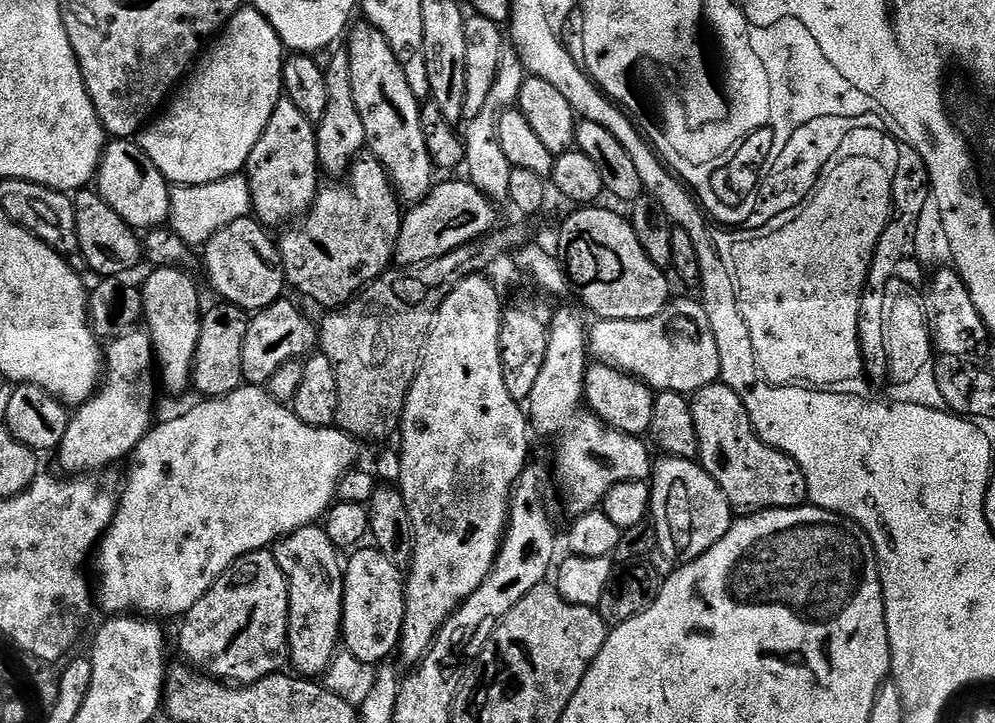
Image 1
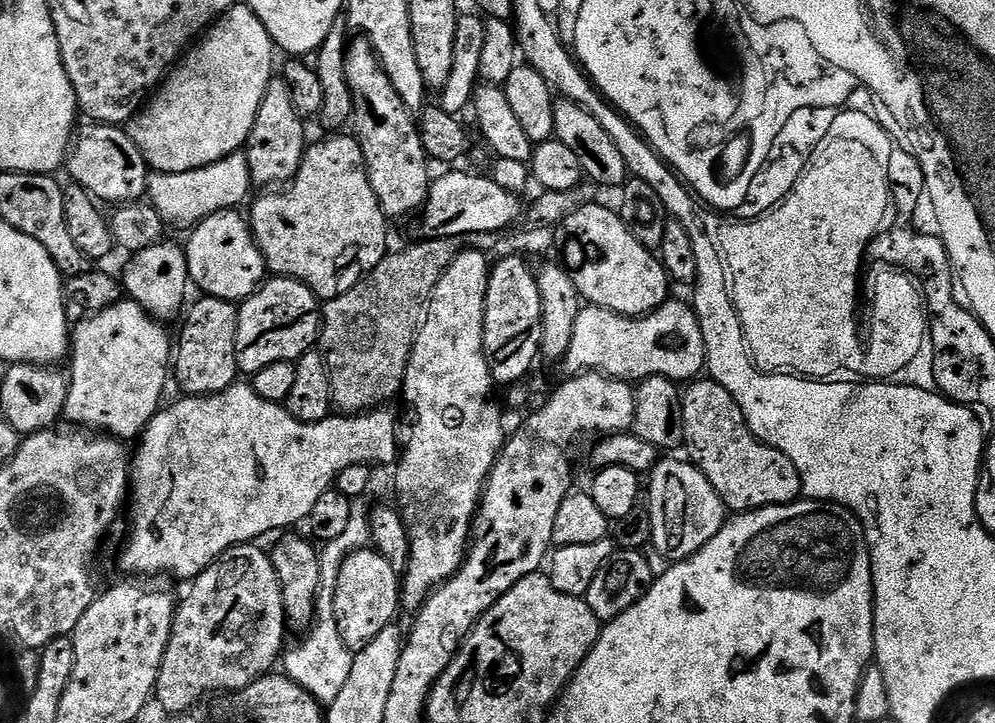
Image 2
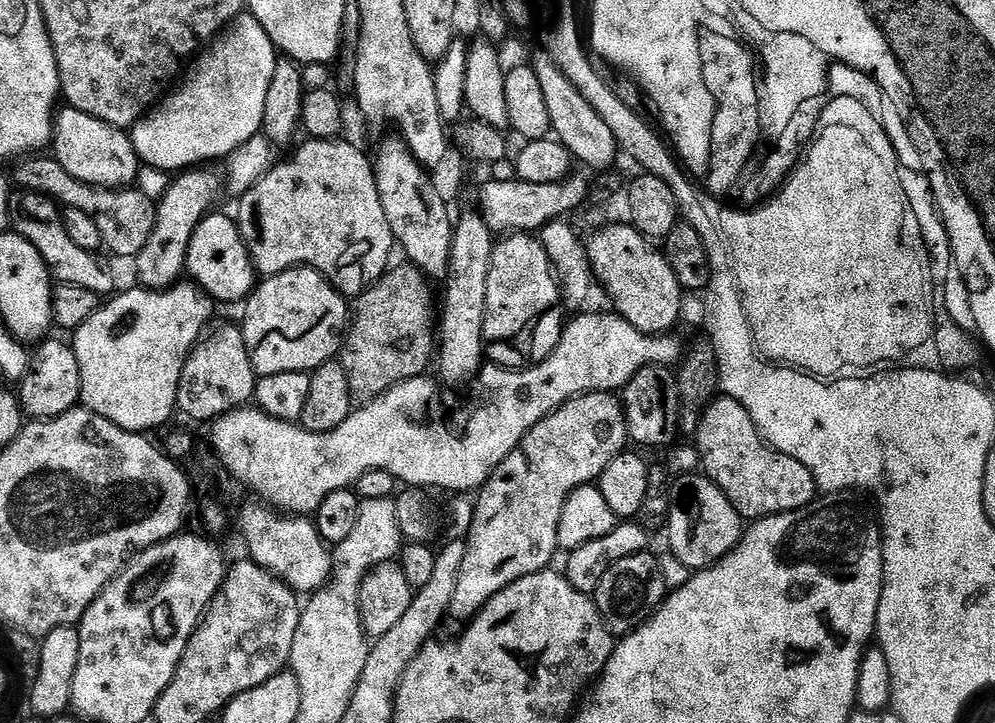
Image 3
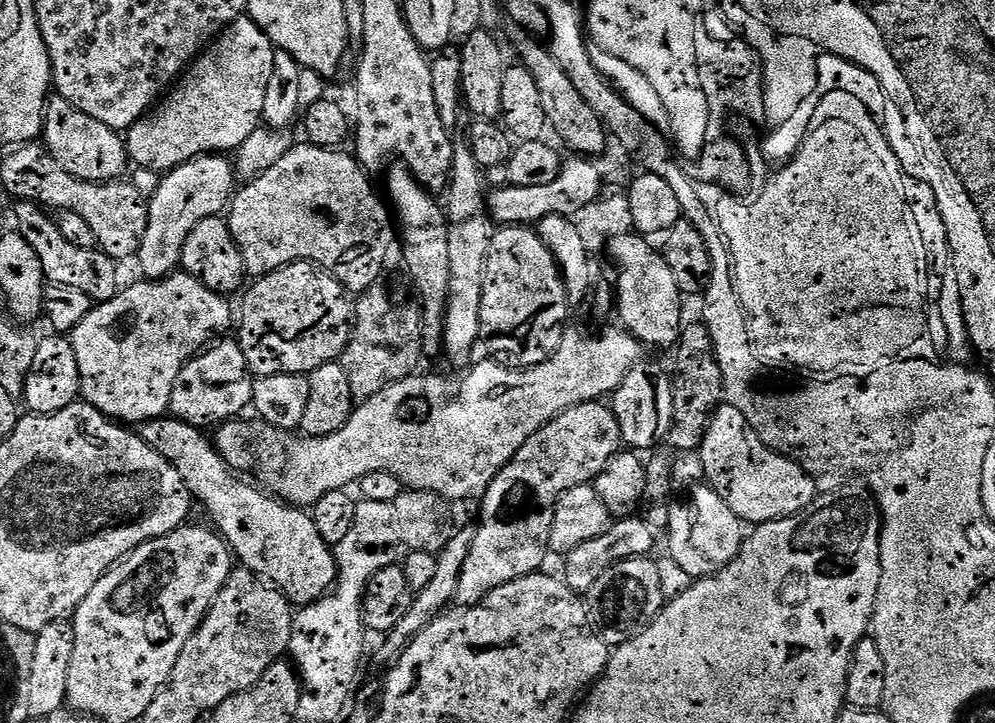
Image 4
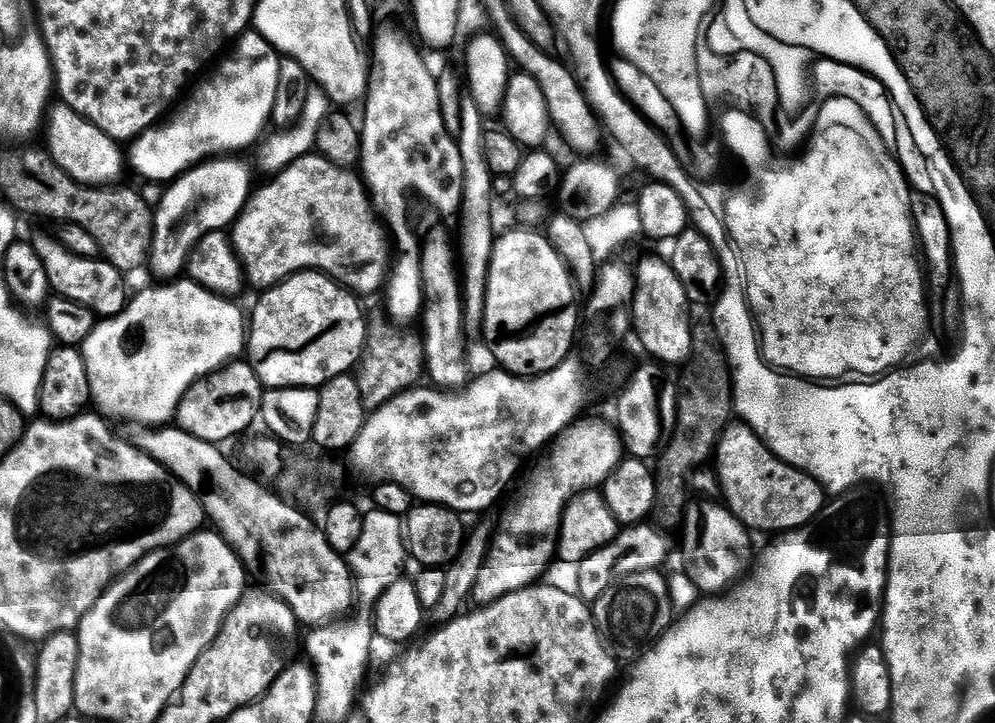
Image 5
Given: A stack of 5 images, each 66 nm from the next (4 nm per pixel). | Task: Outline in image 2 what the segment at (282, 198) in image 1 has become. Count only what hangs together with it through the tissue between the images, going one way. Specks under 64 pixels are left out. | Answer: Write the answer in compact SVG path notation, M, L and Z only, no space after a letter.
M282 78L272 79L266 86L266 94L262 98L258 118L254 122L252 133L248 135L246 145L246 153L248 152L246 163L253 185L284 186L295 178L306 151L303 123L305 124L305 121L294 106L288 83Z

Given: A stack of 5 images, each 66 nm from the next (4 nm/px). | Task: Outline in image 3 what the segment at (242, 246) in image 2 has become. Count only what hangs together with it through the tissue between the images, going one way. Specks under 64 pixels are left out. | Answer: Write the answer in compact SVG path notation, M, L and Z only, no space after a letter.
M208 216L198 225L189 244L186 272L211 299L245 301L255 289L257 275L239 227L224 216Z

